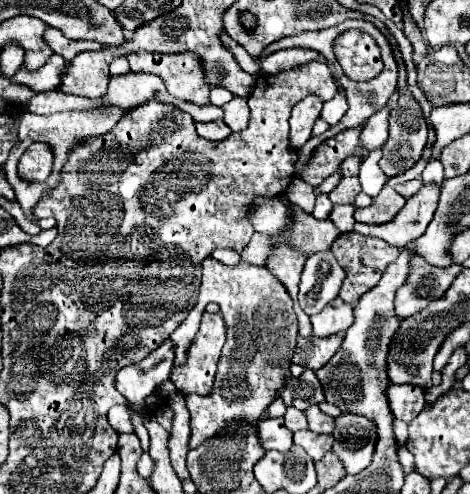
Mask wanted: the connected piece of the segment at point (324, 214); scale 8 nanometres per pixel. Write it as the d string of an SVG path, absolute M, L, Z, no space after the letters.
M318 195L316 196L316 203L312 215L319 220L326 219L329 216L332 207L333 203L330 201L328 195Z

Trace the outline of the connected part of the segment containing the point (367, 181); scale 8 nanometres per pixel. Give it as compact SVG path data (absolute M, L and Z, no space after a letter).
M382 146L374 148L374 152L370 152L370 156L362 162L362 168L360 168L362 190L372 198L380 194L380 190L384 188L384 184L388 180L388 176L384 176L384 172L378 166L380 158L382 158Z

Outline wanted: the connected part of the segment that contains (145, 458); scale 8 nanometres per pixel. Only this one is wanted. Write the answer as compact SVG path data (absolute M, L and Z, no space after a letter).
M144 452L144 454L140 456L138 464L136 464L136 470L138 470L138 474L140 474L142 478L148 478L148 476L152 474L152 470L154 470L154 460L150 460L150 456Z

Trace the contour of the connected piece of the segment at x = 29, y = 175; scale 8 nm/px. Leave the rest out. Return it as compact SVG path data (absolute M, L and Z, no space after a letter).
M36 142L28 148L28 152L20 158L18 172L26 180L46 180L52 170L52 150L44 143Z

